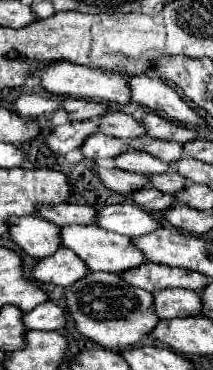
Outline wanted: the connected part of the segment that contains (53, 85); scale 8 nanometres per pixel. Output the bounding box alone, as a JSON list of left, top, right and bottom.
[36,63,132,105]

